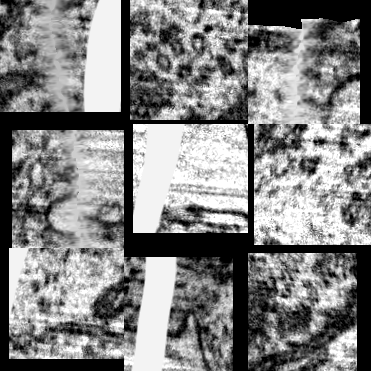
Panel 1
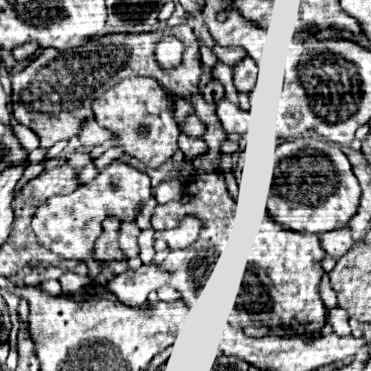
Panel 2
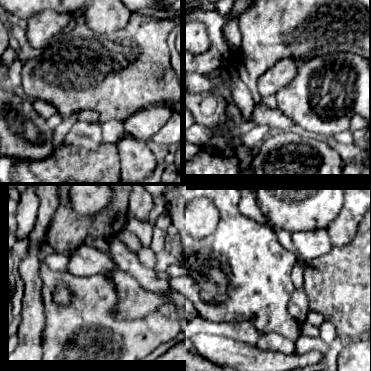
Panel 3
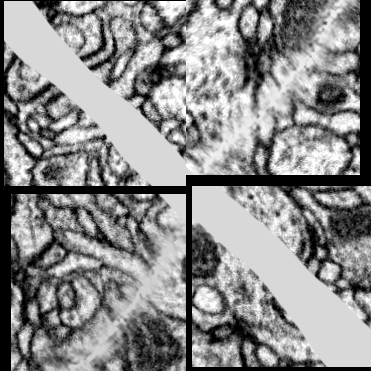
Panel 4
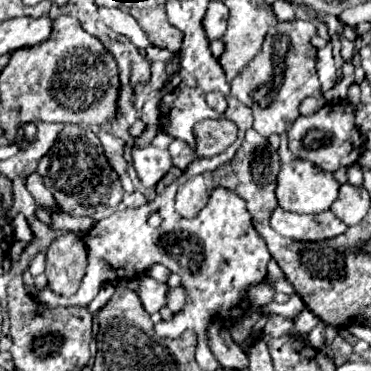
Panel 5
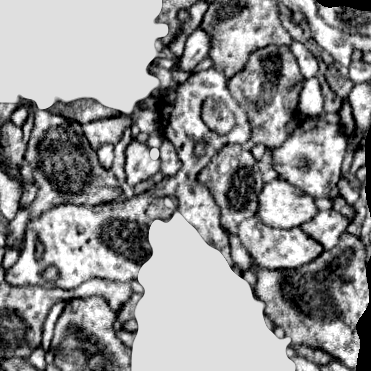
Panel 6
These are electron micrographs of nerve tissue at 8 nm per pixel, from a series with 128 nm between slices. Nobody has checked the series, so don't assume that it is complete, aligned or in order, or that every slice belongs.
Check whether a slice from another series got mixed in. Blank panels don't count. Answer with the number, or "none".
1

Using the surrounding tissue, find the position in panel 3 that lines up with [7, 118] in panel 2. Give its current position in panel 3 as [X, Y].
[17, 89]

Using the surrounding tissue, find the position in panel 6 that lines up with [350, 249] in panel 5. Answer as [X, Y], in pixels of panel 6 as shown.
[318, 275]

